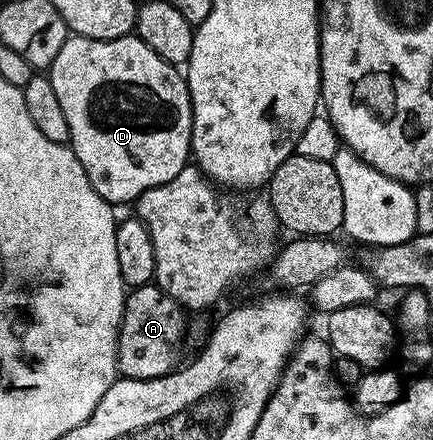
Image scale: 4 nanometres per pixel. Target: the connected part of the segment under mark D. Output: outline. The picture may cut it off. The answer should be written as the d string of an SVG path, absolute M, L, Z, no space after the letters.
M137 34L121 36L115 40L93 40L87 36L71 35L64 42L64 46L60 46L60 54L56 54L56 58L50 63L48 75L53 88L56 89L56 98L64 109L64 118L68 118L69 145L74 149L76 158L80 158L80 166L84 166L96 194L103 196L112 206L126 204L129 200L130 203L137 201L138 196L144 194L144 190L152 190L152 186L160 186L172 178L176 178L176 174L180 174L180 170L186 168L192 156L190 151L192 102L190 101L190 91L186 85L186 77L175 65L160 58L160 54L156 54L156 50L152 50L152 46L148 46Z

